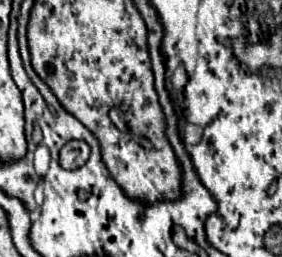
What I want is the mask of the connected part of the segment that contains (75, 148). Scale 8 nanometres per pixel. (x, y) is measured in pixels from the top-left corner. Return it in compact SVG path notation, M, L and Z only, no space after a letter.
M72 140L64 144L60 150L60 166L66 170L76 170L86 164L88 156L90 156L88 144L82 140Z

